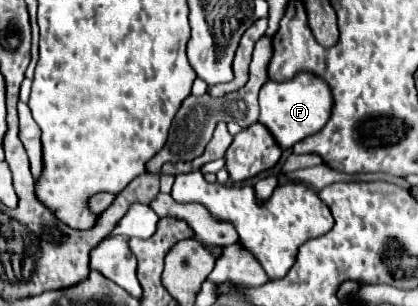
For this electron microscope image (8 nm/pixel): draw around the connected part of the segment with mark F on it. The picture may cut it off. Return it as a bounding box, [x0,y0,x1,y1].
[259,72,333,150]

